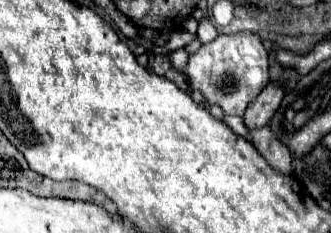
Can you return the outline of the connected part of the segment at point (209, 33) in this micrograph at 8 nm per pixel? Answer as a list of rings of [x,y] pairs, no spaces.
[[[202,19],[200,21],[200,25],[198,25],[198,39],[202,41],[202,43],[208,43],[208,41],[212,41],[216,35],[218,35],[218,31],[216,31],[216,27],[212,25],[212,21],[210,19]]]

